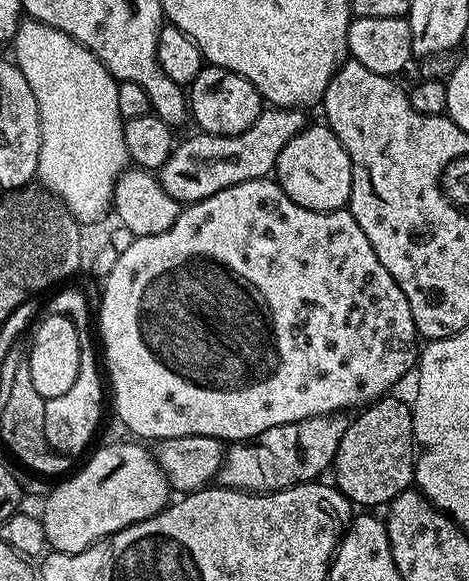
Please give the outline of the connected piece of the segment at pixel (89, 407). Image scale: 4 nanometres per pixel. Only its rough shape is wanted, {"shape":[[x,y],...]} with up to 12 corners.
{"shape":[[80,331],[80,374],[44,406],[44,438],[85,453],[102,420],[104,376]]}

